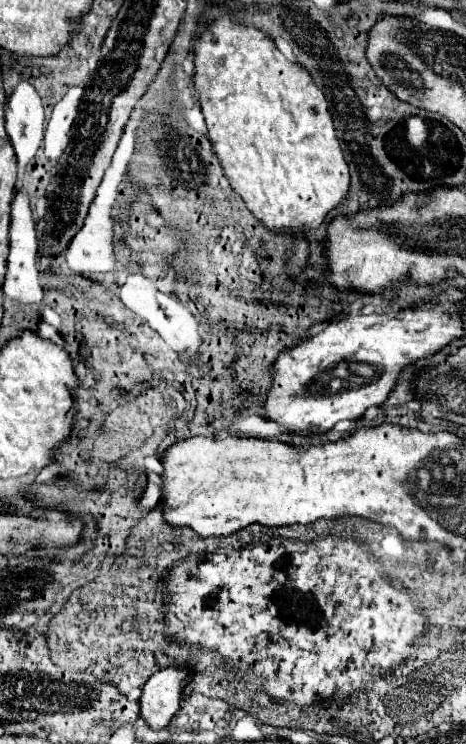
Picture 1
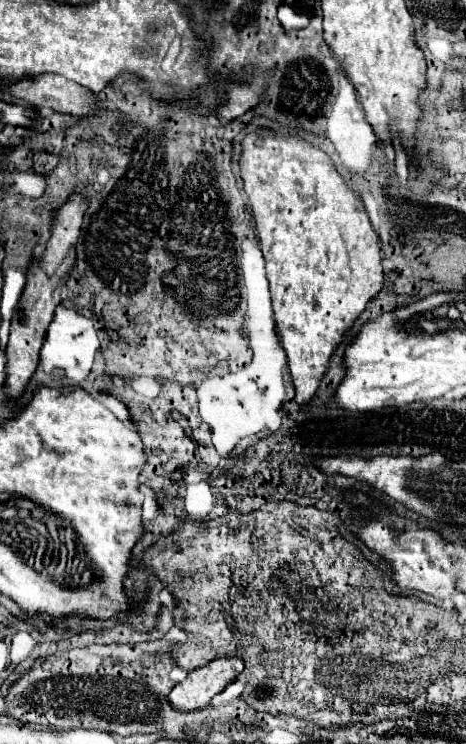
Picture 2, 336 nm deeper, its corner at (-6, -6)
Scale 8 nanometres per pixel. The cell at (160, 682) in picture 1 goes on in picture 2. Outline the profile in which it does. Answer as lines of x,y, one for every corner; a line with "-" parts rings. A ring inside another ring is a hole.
219,657
203,667
189,671
187,679
177,683
169,693
169,703
175,711
197,711
207,707
211,697
221,693
239,673
243,661
237,657

